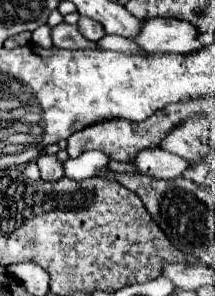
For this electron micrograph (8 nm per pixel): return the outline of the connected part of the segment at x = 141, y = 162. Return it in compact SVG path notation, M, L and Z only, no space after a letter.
M160 147L154 149L144 149L134 155L132 165L138 169L138 173L154 177L154 179L172 179L180 177L182 171L190 165L186 159L164 151Z

